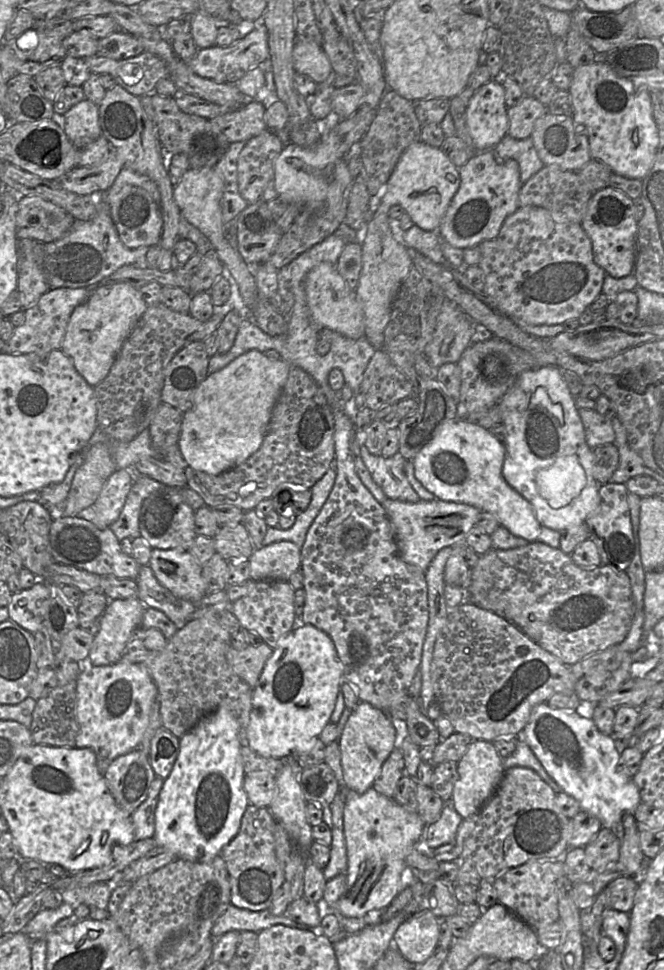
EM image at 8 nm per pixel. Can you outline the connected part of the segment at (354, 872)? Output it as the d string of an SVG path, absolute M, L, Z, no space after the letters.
M373 787L364 793L345 791L344 837L347 851L345 889L336 904L323 910L333 910L344 917L363 917L368 911L384 911L393 899L407 887L405 882L405 859L416 843L423 838L425 824L417 812L409 812L395 802L378 793Z

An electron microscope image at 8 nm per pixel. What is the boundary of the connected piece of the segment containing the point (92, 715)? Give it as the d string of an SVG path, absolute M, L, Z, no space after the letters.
M118 661L105 666L94 666L81 672L76 680L76 722L78 731L75 738L77 748L91 749L101 774L105 774L111 762L139 747L148 726L153 704L157 701L158 689L148 669L142 664Z

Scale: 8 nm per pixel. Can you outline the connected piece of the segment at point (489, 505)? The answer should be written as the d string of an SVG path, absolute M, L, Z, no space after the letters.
M450 420L413 458L415 477L436 498L466 503L495 515L500 525L528 542L538 540L541 524L533 506L503 478L506 449L495 436L466 420Z

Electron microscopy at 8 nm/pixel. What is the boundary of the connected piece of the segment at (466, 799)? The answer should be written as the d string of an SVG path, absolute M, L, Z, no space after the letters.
M473 740L466 753L457 762L457 780L452 793L456 811L465 819L477 813L492 796L505 774L503 759L492 742Z

